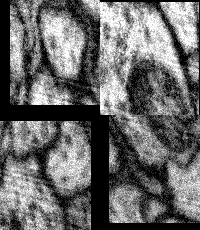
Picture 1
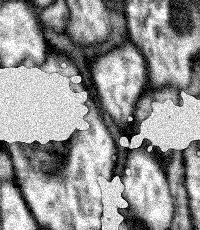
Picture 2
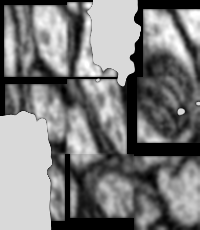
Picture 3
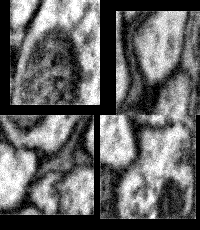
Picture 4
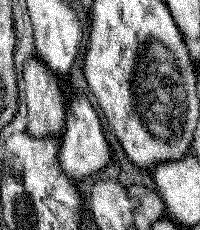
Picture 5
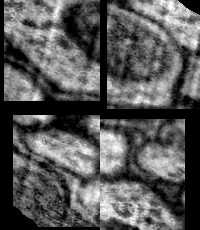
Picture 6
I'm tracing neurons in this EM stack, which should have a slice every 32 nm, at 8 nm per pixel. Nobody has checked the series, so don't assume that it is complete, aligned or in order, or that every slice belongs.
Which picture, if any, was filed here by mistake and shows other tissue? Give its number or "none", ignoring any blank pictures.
none

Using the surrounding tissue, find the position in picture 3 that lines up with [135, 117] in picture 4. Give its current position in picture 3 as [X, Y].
[63, 135]

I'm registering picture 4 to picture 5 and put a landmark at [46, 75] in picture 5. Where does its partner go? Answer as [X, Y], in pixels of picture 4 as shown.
[168, 85]

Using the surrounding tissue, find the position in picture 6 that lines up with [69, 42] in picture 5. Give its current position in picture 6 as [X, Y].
[26, 85]

